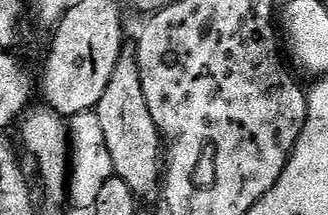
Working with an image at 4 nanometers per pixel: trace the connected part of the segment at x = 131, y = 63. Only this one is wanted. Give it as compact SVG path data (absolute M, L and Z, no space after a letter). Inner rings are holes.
M136 47L122 48L119 62L115 62L115 70L111 74L111 82L107 82L107 90L103 90L103 98L99 98L95 111L103 129L103 139L107 141L107 151L111 154L114 176L123 178L123 182L127 182L139 198L151 195L156 188L158 191L163 180L163 141L161 131L155 126L155 118L151 118L151 110L147 110L147 98L143 98Z

